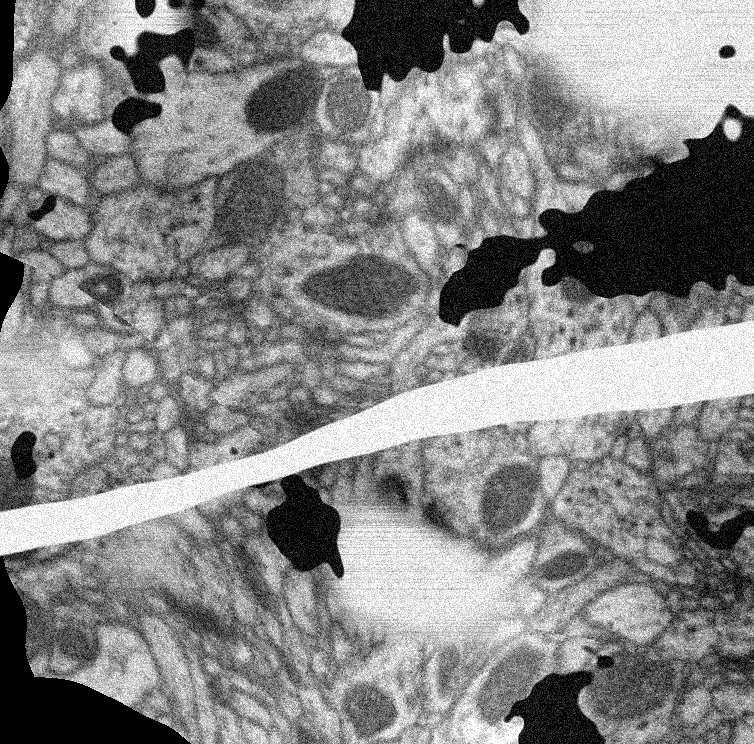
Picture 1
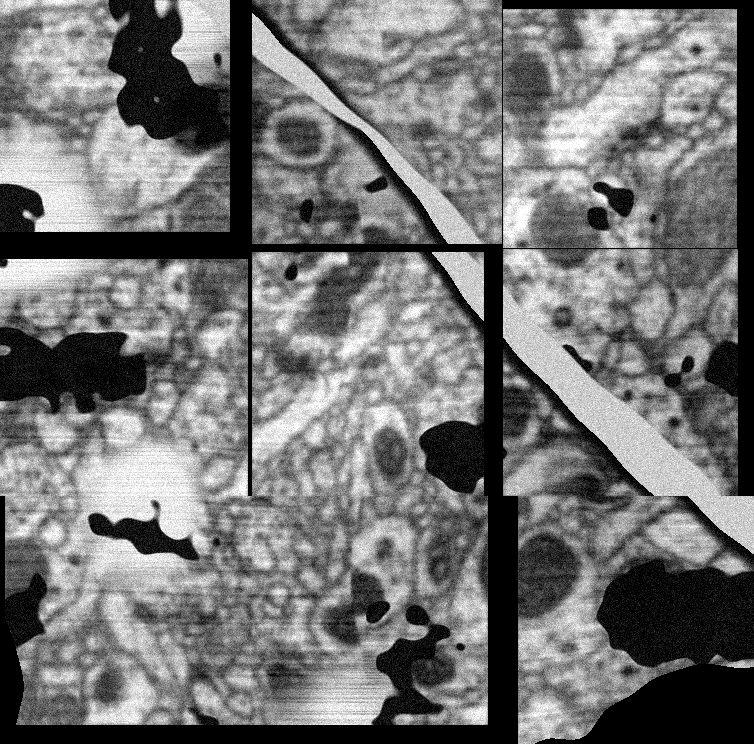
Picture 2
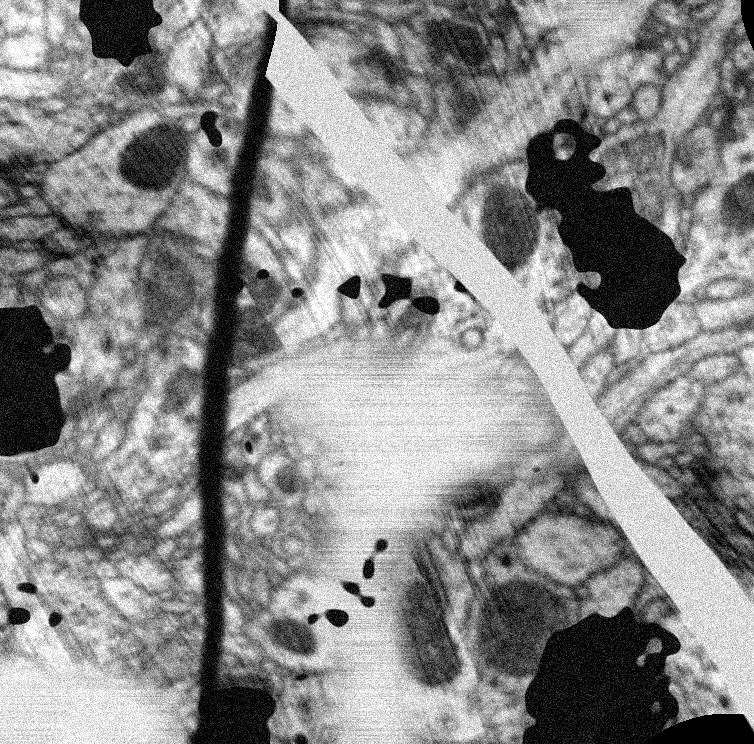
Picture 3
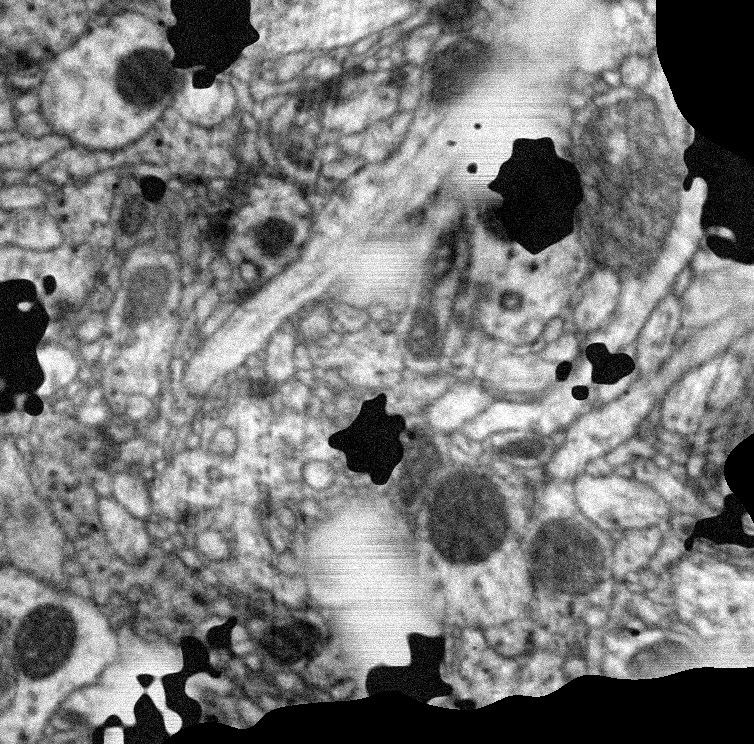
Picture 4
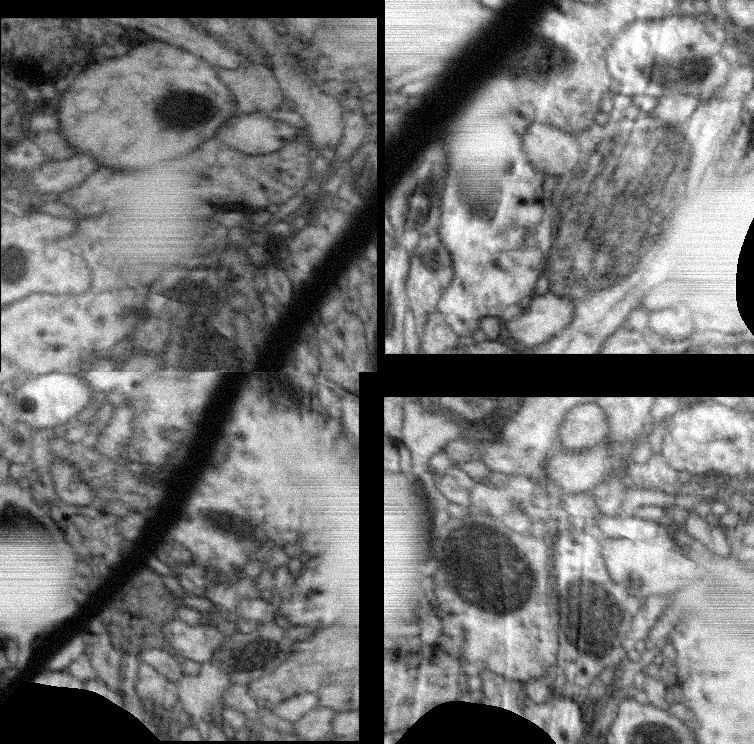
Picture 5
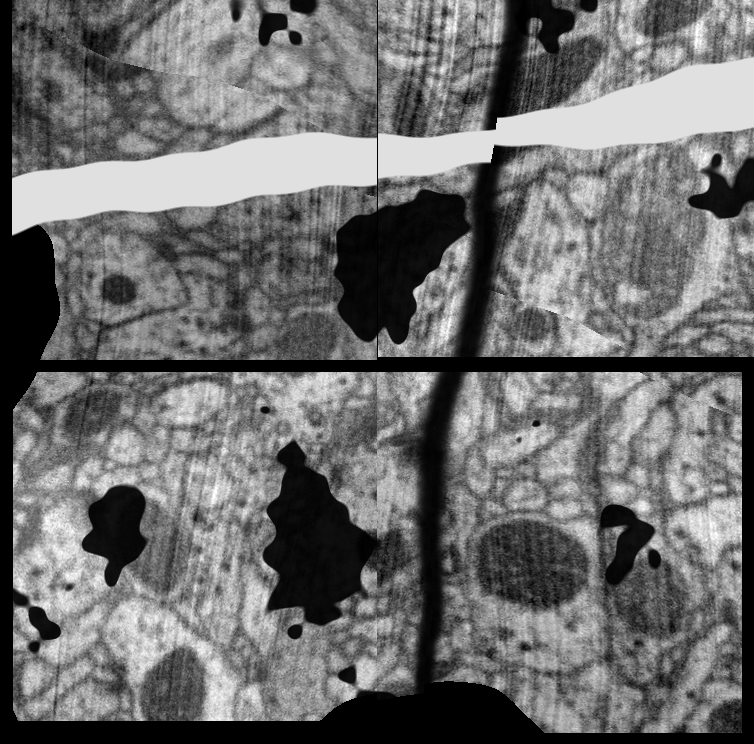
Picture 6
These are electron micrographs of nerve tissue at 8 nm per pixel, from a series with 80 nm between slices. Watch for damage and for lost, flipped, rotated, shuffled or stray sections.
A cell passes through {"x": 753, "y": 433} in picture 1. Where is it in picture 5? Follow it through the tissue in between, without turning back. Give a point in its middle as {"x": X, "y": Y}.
{"x": 676, "y": 323}

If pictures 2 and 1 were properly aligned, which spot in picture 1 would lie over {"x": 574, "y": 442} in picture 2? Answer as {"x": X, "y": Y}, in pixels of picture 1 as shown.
{"x": 572, "y": 522}

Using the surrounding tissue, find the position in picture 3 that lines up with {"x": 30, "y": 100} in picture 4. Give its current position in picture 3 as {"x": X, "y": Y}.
{"x": 37, "y": 187}

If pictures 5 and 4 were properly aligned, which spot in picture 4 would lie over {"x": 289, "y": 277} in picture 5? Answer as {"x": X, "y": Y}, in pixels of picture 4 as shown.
{"x": 235, "y": 257}

